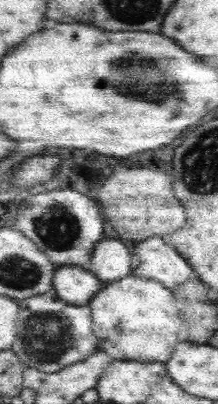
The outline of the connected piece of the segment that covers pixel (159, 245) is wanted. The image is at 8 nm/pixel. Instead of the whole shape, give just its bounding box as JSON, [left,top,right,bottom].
[131,236,199,289]

